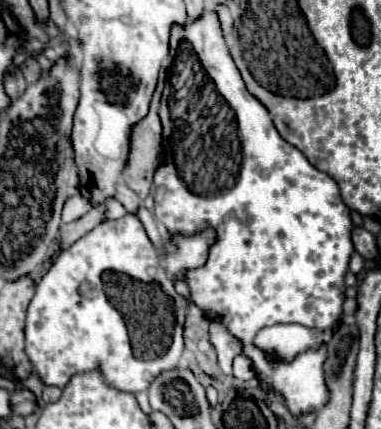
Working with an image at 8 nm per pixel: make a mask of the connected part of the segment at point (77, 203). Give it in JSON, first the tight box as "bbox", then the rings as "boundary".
{"bbox":[62,194,92,224],"boundary":[[[76,194],[74,198],[68,198],[68,200],[66,200],[64,210],[62,210],[62,222],[68,224],[68,222],[72,222],[72,220],[78,220],[78,218],[84,216],[90,208],[92,208],[90,200],[84,198],[82,194]]]}

